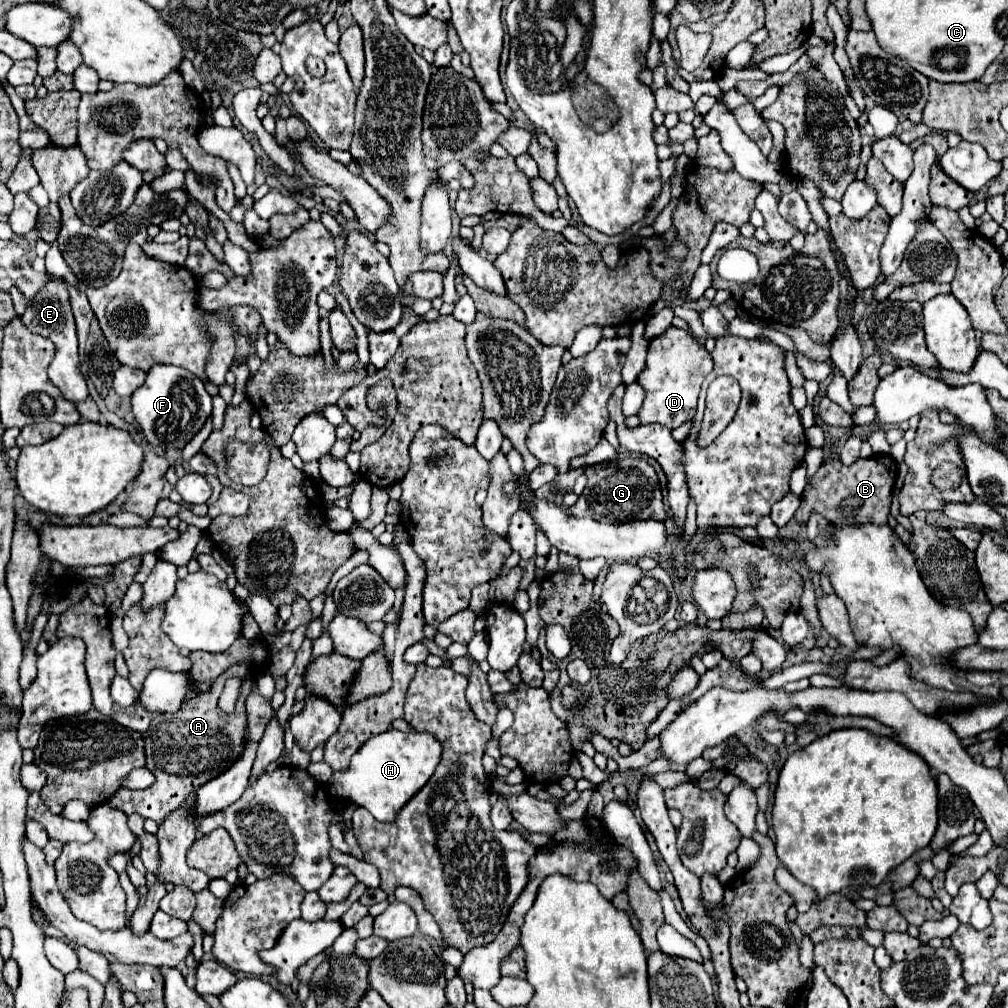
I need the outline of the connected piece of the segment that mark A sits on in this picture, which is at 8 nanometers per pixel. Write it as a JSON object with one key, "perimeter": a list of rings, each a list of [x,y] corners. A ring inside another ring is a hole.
{"perimeter":[[[240,661],[232,667],[228,667],[212,685],[210,691],[200,693],[198,697],[192,697],[190,701],[184,701],[182,707],[176,713],[162,713],[156,715],[154,721],[150,723],[150,729],[144,735],[144,749],[146,749],[146,767],[156,775],[156,781],[142,791],[132,791],[120,787],[112,799],[110,805],[124,811],[126,815],[138,813],[142,819],[152,819],[156,825],[162,825],[164,819],[180,809],[186,799],[196,791],[196,787],[204,785],[206,781],[218,777],[240,753],[244,751],[244,743],[248,741],[246,729],[246,699],[248,693],[254,689],[254,681],[246,679],[242,685],[242,693],[236,703],[234,715],[226,715],[218,707],[218,697],[224,689],[224,683],[228,677],[238,675],[238,677],[248,677],[252,671],[252,661]],[[172,747],[172,749],[170,749]]]}

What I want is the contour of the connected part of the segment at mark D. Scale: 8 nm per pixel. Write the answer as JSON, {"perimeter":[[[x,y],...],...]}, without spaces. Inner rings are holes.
{"perimeter":[[[668,327],[666,333],[650,341],[646,365],[638,375],[638,383],[646,391],[642,409],[638,411],[640,423],[660,423],[668,429],[676,429],[686,421],[692,421],[696,415],[696,401],[702,387],[704,377],[712,371],[712,357],[706,347],[688,335],[684,329]]]}

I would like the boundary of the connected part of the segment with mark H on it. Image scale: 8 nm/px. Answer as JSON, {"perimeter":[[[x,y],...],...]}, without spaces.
{"perimeter":[[[386,731],[368,739],[352,757],[348,771],[334,773],[328,781],[332,795],[340,795],[368,809],[378,821],[392,823],[400,809],[428,783],[442,755],[442,745],[430,733]]]}

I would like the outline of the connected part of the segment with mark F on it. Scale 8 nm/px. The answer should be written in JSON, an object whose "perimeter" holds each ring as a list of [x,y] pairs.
{"perimeter":[[[156,365],[148,371],[146,383],[132,395],[132,411],[150,445],[182,449],[210,417],[212,397],[204,389],[204,383],[186,369]]]}

